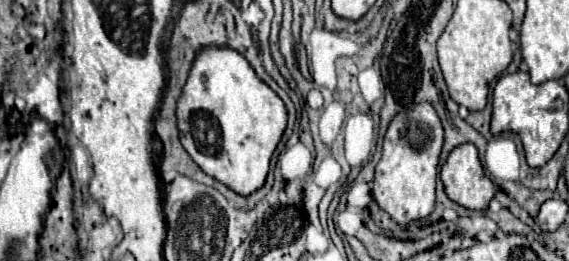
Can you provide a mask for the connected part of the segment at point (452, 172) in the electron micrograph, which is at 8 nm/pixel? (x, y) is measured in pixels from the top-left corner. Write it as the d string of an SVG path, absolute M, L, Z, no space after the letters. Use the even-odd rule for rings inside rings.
M472 143L458 145L440 169L446 195L466 209L484 211L496 193L496 185L486 177L478 149Z

